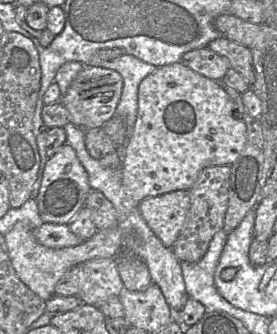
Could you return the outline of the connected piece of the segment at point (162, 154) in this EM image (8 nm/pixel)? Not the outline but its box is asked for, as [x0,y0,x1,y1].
[123,62,246,203]

